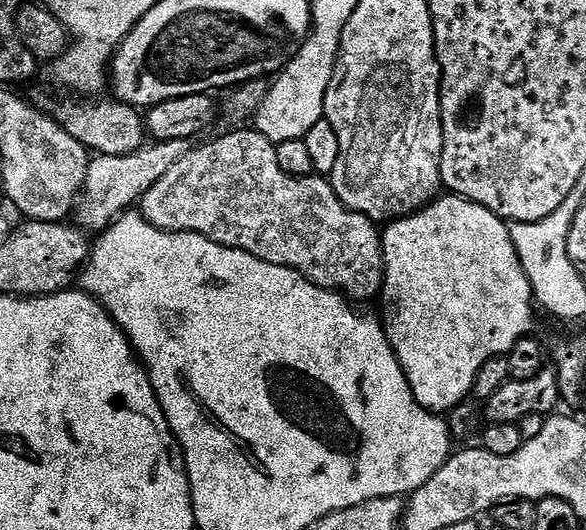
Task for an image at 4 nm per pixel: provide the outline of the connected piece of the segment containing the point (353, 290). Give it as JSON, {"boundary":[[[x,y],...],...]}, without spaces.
{"boundary":[[[254,130],[227,132],[224,136],[219,136],[216,140],[201,145],[200,148],[192,147],[188,150],[181,158],[181,162],[177,162],[177,166],[169,169],[169,174],[165,174],[165,178],[161,178],[161,182],[157,182],[157,186],[153,186],[153,190],[145,193],[141,201],[141,215],[163,232],[196,232],[221,246],[240,248],[265,262],[273,262],[273,266],[285,266],[297,270],[309,282],[327,288],[330,292],[342,292],[352,301],[371,300],[374,296],[376,299],[383,290],[383,237],[380,225],[376,221],[370,220],[365,214],[354,212],[344,206],[337,198],[330,179],[319,174],[310,176],[285,174],[285,170],[281,170],[281,166],[277,166],[275,145],[269,142],[269,138],[265,138],[261,133]]]}

